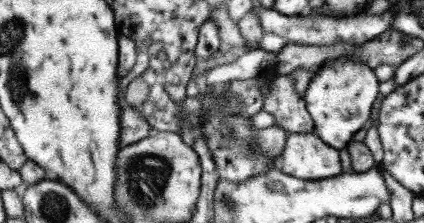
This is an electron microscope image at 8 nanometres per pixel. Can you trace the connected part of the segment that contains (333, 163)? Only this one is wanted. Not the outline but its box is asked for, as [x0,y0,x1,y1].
[277,133,341,180]

